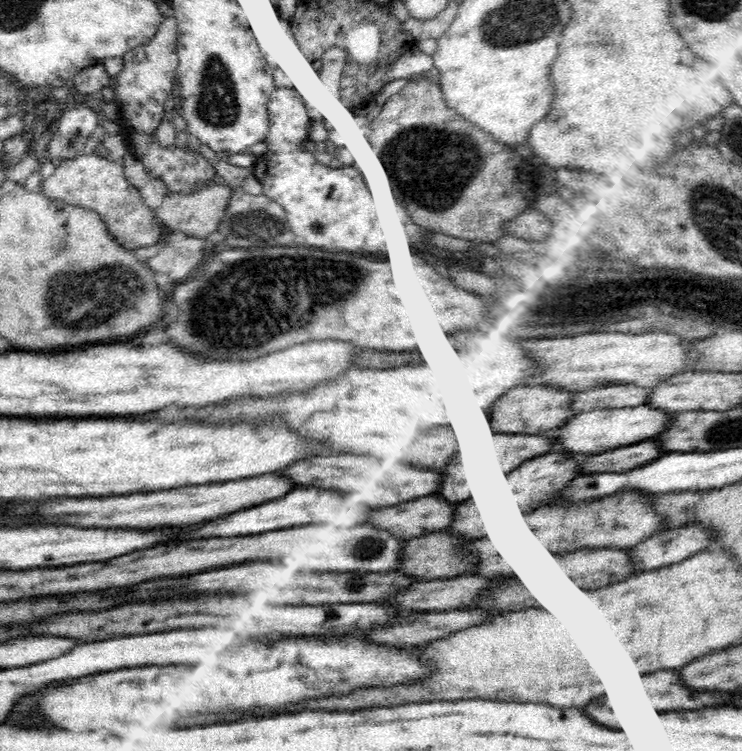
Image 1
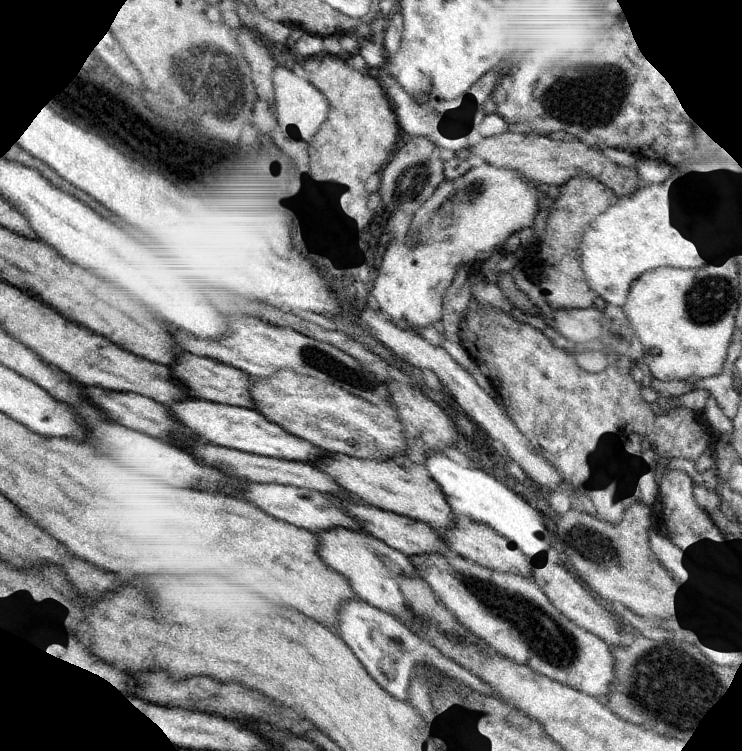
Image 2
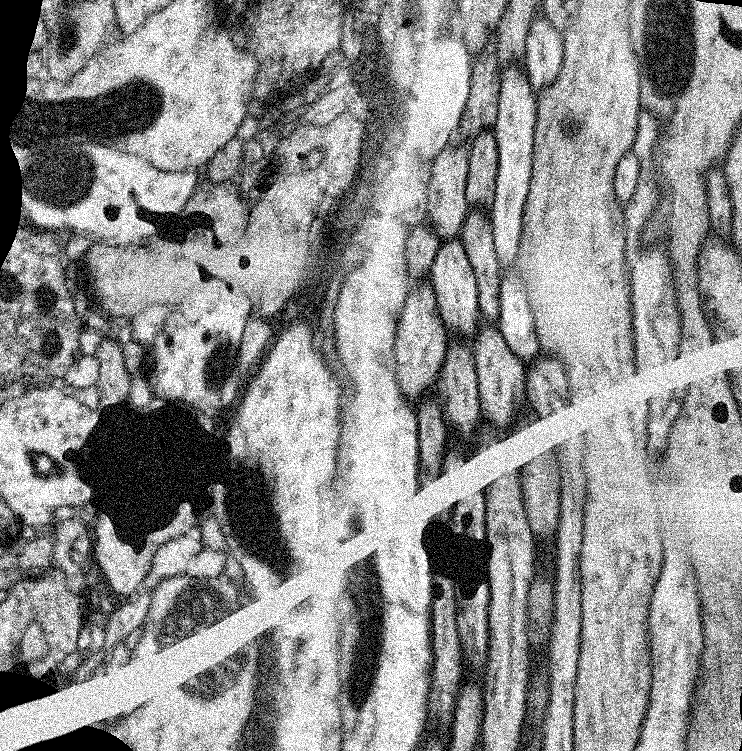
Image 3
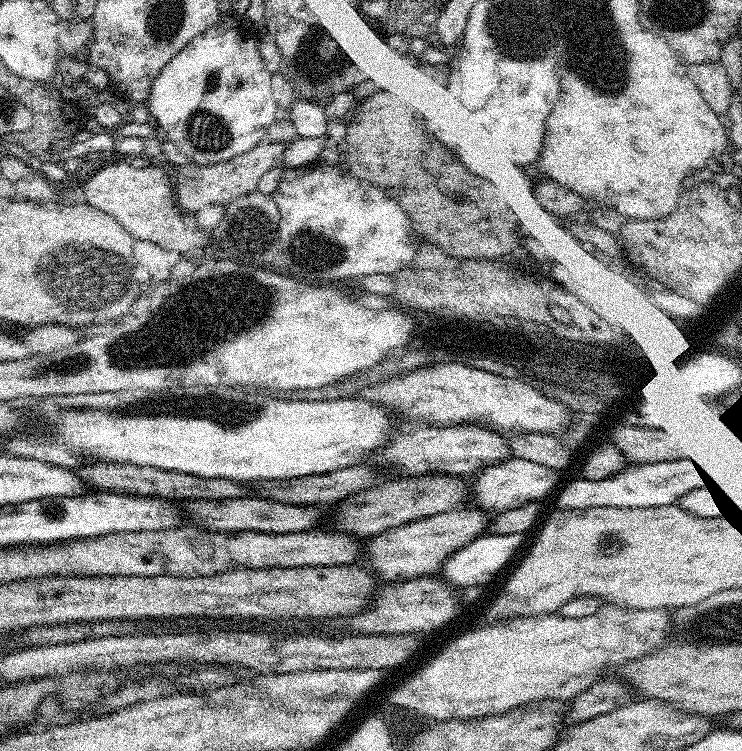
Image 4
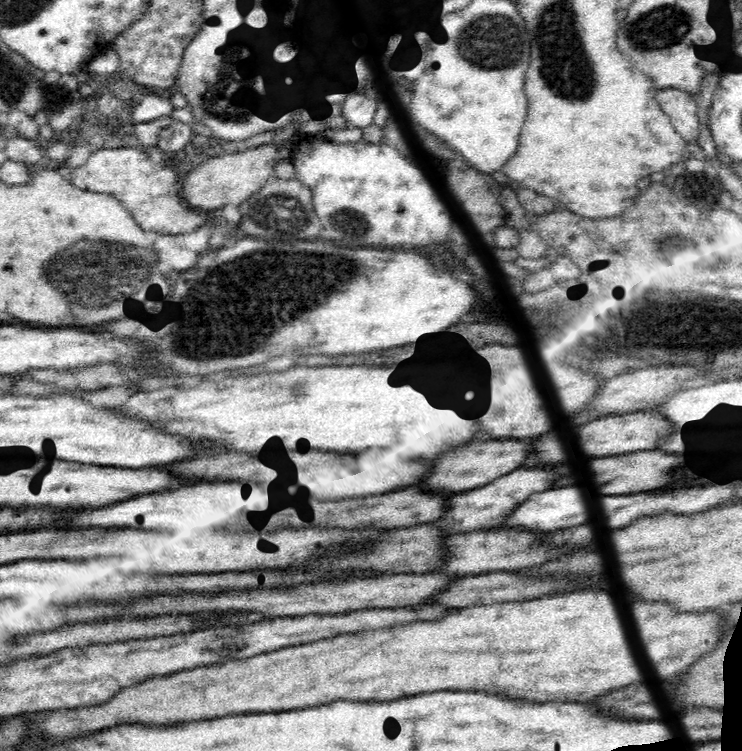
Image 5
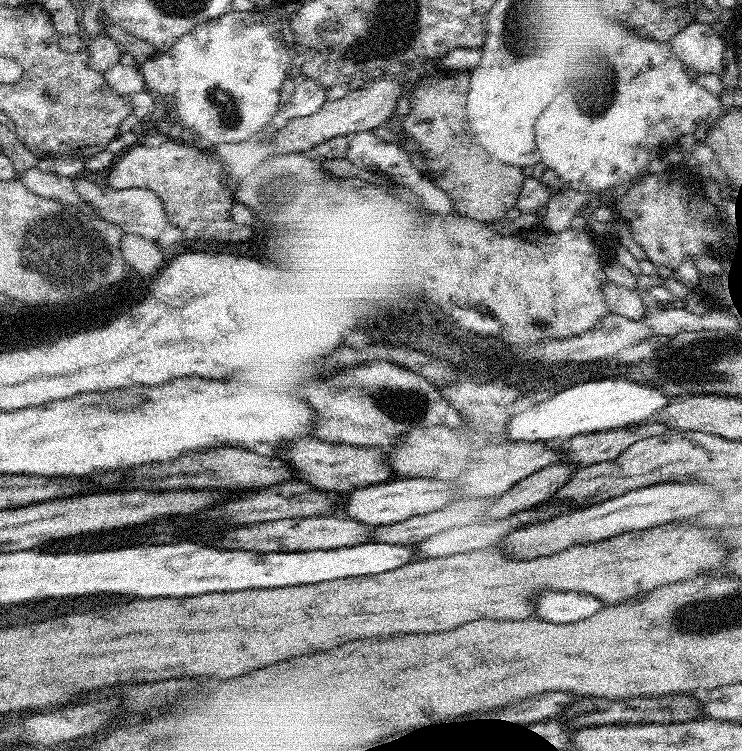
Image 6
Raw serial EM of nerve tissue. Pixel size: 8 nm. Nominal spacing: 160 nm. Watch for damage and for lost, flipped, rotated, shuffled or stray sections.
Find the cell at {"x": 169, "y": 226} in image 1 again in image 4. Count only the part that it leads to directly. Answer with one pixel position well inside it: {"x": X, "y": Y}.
{"x": 196, "y": 186}

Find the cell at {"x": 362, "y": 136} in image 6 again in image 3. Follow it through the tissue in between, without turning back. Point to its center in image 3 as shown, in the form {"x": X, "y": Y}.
{"x": 148, "y": 324}

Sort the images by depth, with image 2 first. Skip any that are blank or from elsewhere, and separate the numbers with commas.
2, 6, 3, 4, 5, 1

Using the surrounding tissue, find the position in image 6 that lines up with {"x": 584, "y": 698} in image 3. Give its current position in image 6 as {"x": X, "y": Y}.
{"x": 83, "y": 635}

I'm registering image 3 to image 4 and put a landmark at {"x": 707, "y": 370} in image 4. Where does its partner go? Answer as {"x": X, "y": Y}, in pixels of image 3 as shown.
{"x": 454, "y": 19}

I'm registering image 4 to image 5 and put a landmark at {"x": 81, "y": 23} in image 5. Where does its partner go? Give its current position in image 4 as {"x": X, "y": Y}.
{"x": 72, "y": 50}

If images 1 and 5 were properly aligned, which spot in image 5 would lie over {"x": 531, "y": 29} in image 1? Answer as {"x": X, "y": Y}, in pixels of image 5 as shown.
{"x": 508, "y": 55}

